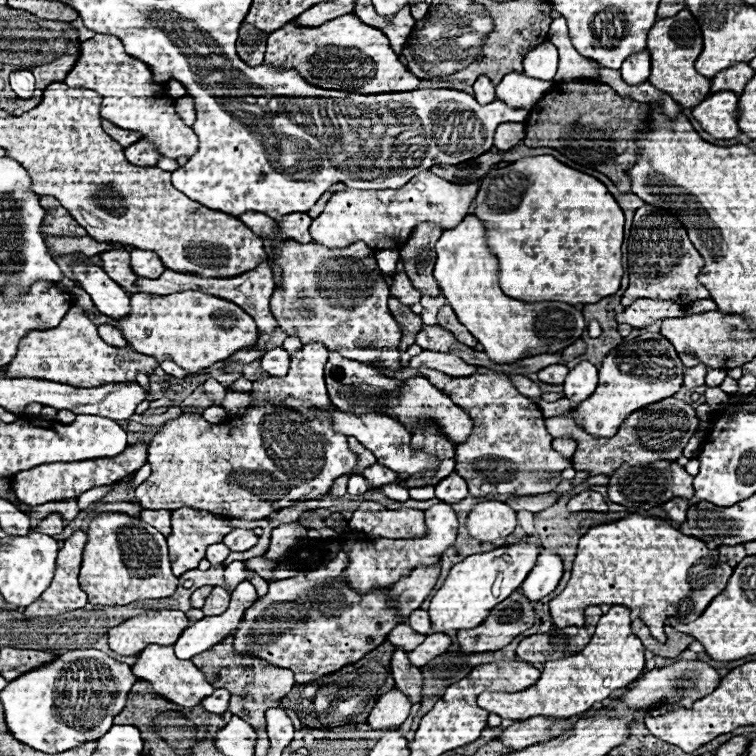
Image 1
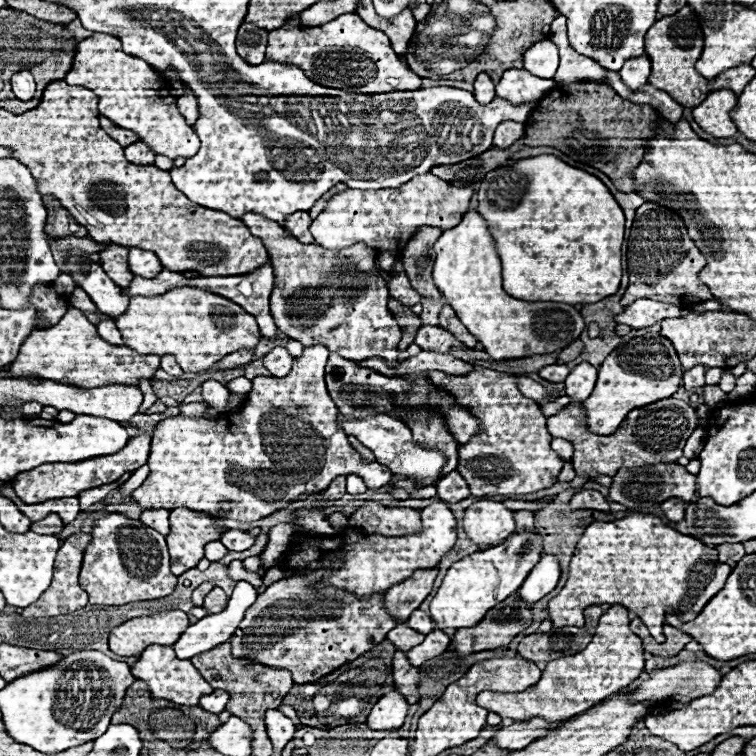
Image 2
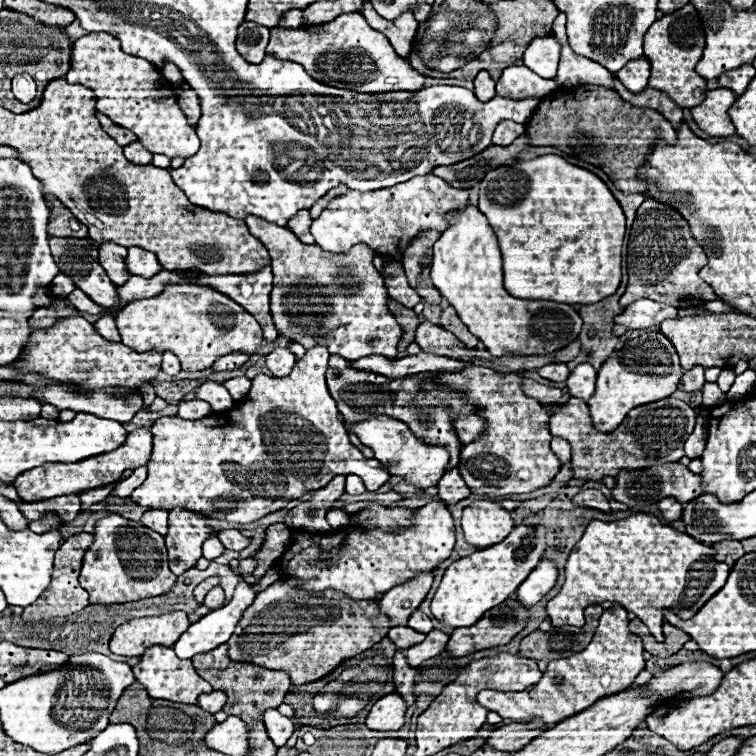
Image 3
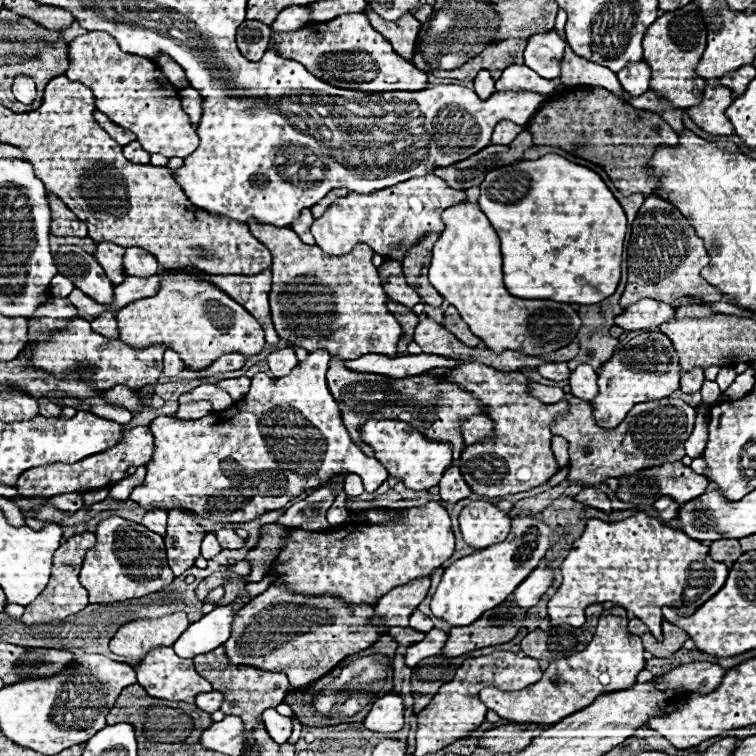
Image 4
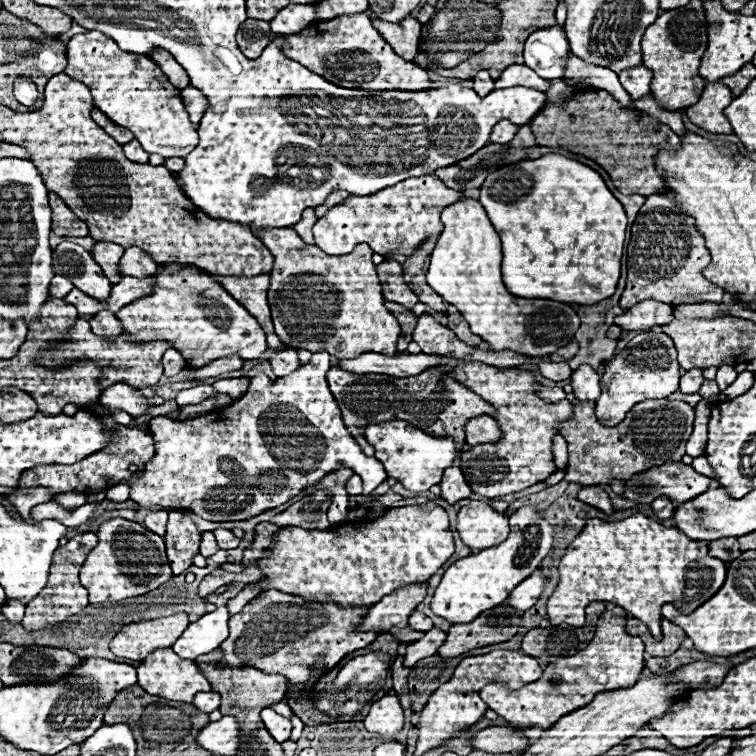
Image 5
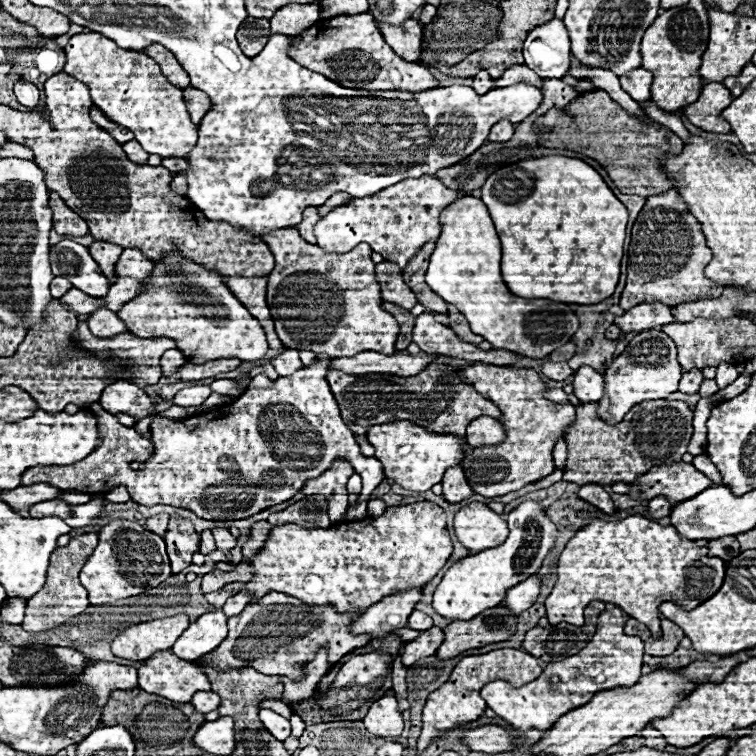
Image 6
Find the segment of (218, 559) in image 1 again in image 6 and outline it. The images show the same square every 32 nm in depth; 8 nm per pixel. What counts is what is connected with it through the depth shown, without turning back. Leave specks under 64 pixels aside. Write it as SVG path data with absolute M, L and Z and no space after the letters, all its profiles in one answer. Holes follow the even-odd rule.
M204 530L204 532L200 534L200 538L202 538L202 542L200 542L200 552L202 552L204 556L208 556L210 552L214 552L214 550L216 550L214 536L212 536L212 532L210 532L210 530Z

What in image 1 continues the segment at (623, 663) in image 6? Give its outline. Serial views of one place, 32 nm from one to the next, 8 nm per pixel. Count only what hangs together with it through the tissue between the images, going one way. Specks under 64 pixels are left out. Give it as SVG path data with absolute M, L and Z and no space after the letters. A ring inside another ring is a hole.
M612 606L598 622L590 644L568 658L550 660L544 664L540 680L522 692L486 692L478 696L478 706L508 718L514 722L528 720L532 716L552 716L570 718L590 710L596 702L608 698L616 688L626 688L644 670L644 644L630 628L630 610L626 606Z

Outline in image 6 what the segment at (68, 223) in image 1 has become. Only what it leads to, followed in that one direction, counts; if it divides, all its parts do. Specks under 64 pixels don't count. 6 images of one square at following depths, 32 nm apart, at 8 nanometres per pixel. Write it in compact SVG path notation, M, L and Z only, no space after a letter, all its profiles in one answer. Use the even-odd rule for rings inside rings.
M50 194L50 208L54 212L52 224L58 234L68 234L68 236L86 236L88 226L86 222L68 206L64 206L64 200L58 194Z

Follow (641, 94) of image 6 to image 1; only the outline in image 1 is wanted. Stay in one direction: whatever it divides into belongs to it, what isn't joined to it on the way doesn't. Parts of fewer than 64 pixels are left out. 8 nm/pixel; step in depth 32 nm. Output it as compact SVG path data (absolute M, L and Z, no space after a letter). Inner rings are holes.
M642 50L642 52L630 54L624 60L620 72L622 72L624 82L628 82L628 84L646 82L648 76L650 76L650 52L648 50Z

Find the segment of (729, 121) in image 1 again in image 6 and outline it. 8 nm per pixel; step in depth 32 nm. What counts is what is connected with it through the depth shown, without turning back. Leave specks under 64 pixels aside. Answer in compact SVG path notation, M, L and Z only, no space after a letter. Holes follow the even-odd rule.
M708 82L702 86L700 98L682 108L682 114L698 128L714 134L728 134L730 126L722 118L722 110L732 102L732 94L724 84Z

